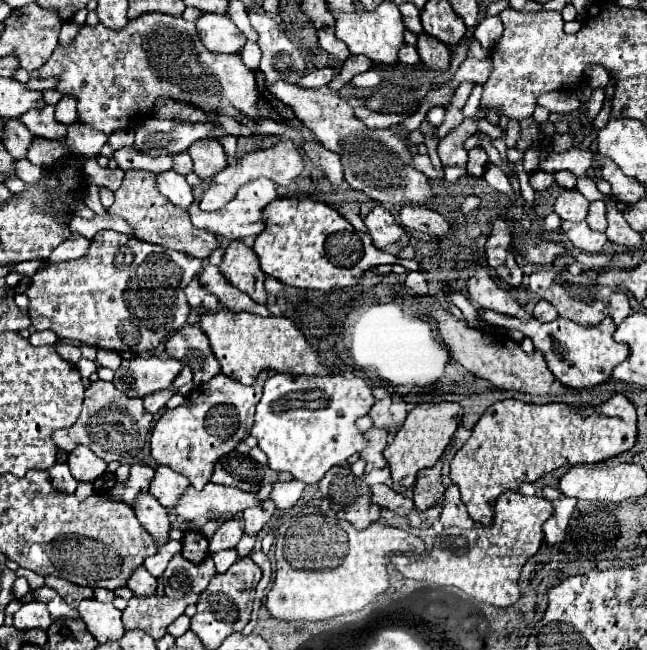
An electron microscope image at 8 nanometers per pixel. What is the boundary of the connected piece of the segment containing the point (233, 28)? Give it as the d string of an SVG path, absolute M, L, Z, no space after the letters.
M203 13L197 19L197 31L199 39L211 53L237 55L247 43L245 35L237 29L237 25L229 17L217 13Z

